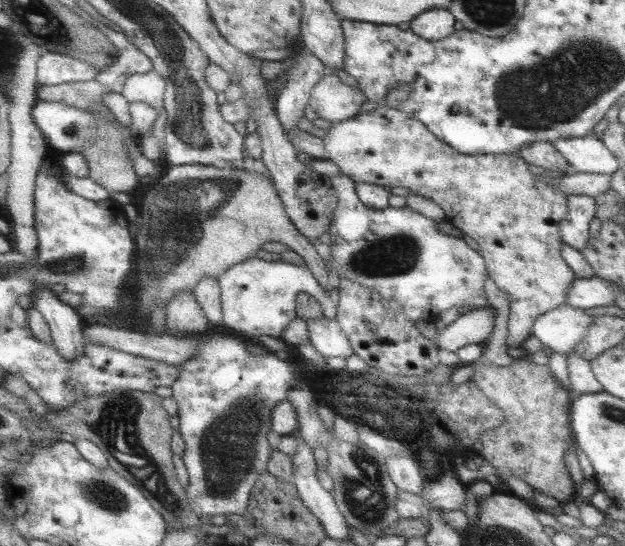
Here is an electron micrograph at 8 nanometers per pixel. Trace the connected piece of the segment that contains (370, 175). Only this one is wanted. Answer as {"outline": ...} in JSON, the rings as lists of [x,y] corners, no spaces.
{"outline":[[[379,104],[373,111],[358,114],[354,118],[345,121],[336,121],[331,125],[327,135],[322,140],[324,144],[326,144],[326,148],[328,148],[326,159],[335,163],[343,174],[351,176],[358,183],[367,182],[387,188],[400,186],[408,188],[411,192],[424,196],[425,198],[432,199],[444,210],[446,220],[450,221],[454,227],[459,228],[480,245],[479,250],[485,256],[489,276],[496,281],[498,288],[509,294],[509,299],[511,300],[509,340],[507,343],[509,347],[522,347],[524,341],[532,334],[534,321],[538,320],[538,317],[542,316],[542,313],[548,309],[567,302],[570,285],[574,284],[574,280],[576,280],[574,273],[568,268],[568,264],[562,260],[562,256],[560,256],[560,245],[562,245],[563,242],[561,238],[561,224],[562,220],[565,220],[567,214],[569,214],[569,195],[564,194],[564,192],[560,190],[554,190],[552,185],[540,181],[540,178],[535,178],[534,174],[528,170],[529,163],[522,157],[514,156],[514,154],[508,156],[508,154],[458,152],[458,150],[454,150],[453,146],[437,138],[437,136],[425,126],[425,123],[420,122],[417,118],[412,118],[412,116],[402,112],[402,110],[398,110],[396,107],[389,107],[386,104]]]}

